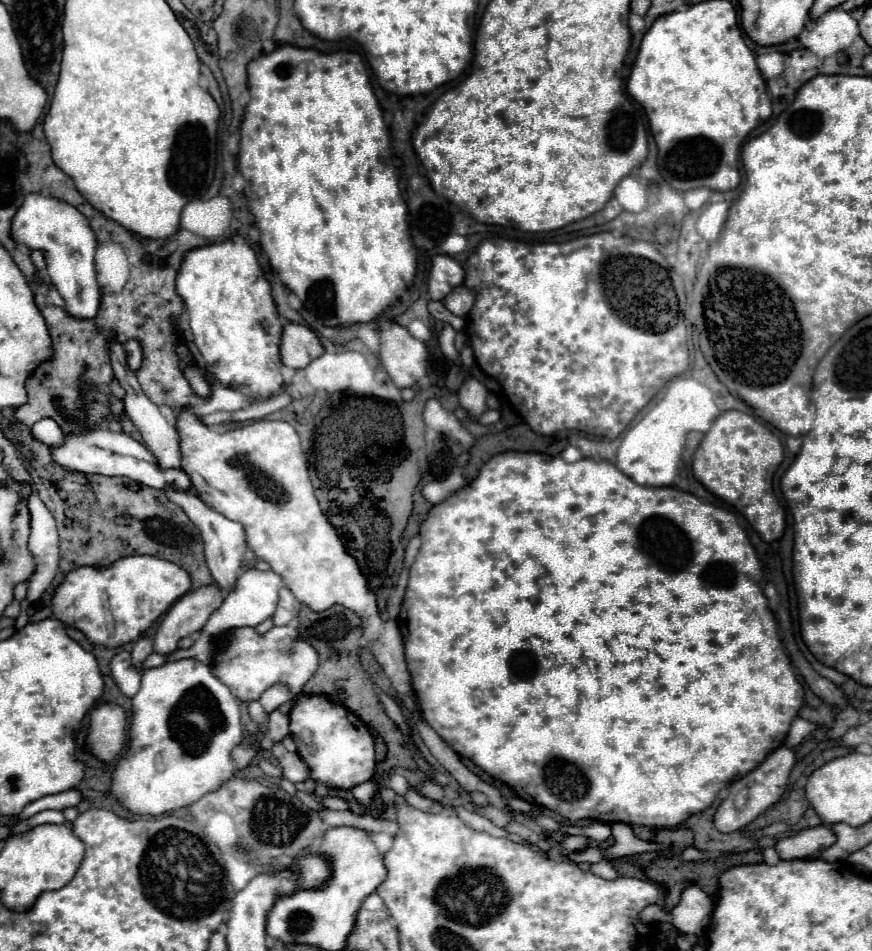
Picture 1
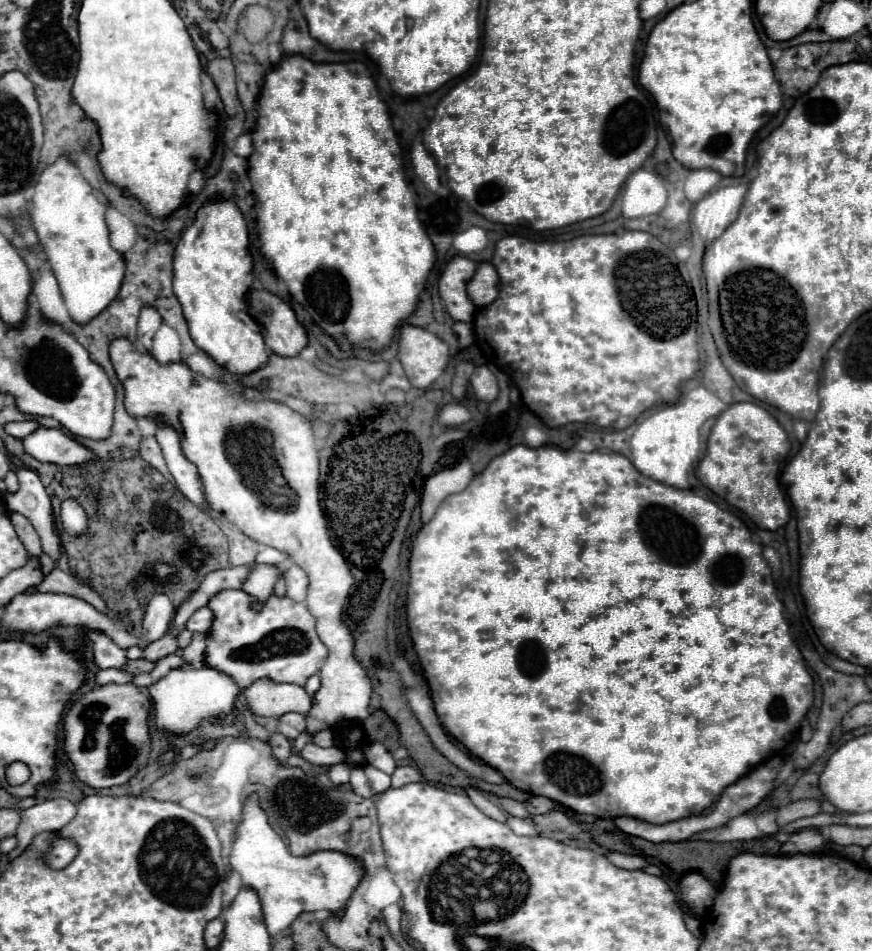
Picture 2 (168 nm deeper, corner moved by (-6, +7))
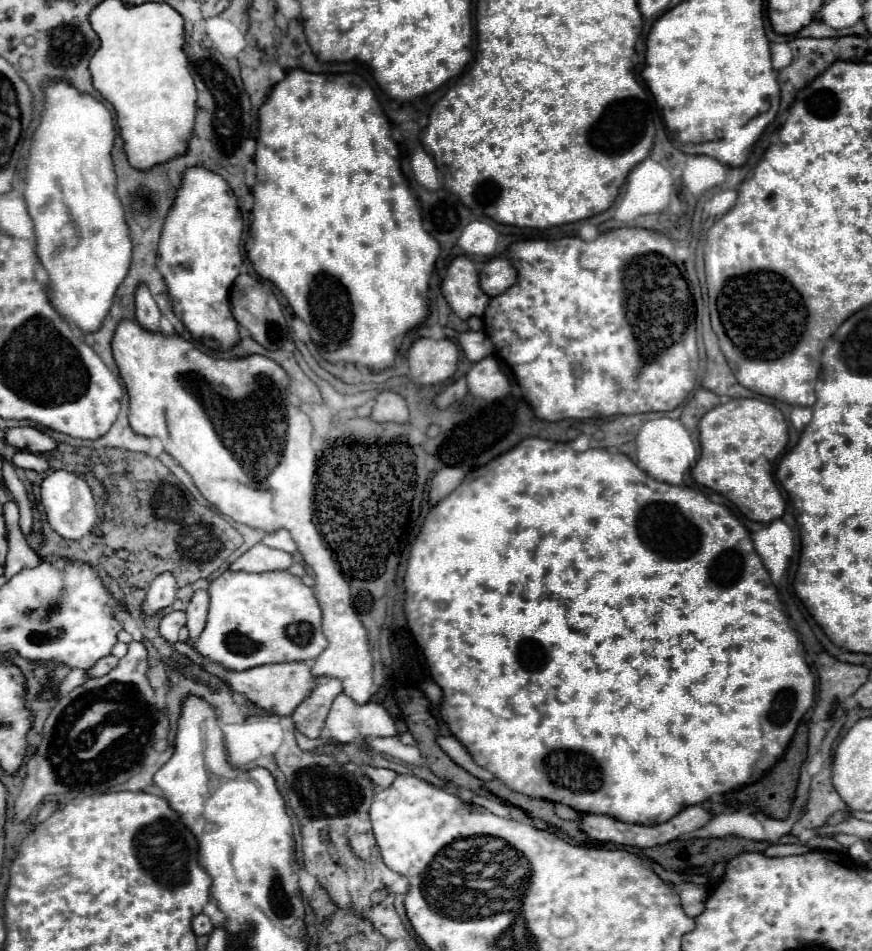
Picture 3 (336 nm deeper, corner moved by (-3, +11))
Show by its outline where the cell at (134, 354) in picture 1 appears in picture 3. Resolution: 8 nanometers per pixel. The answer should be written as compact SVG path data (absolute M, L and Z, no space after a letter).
M139 285L137 293L135 293L135 307L137 307L137 321L149 329L149 331L157 331L159 329L159 317L161 311L155 305L153 295L149 293L147 285Z

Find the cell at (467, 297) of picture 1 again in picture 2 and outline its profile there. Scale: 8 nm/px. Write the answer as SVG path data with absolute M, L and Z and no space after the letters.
M482 263L476 271L476 275L472 277L472 281L468 283L468 297L474 305L478 307L486 307L490 305L500 291L500 281L498 281L498 273L490 263Z

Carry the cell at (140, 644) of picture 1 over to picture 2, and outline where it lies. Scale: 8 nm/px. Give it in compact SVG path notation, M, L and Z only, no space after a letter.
M154 595L152 601L146 607L146 615L144 615L144 625L142 625L142 637L140 637L140 647L148 647L152 641L160 639L170 621L174 617L174 607L170 603L170 599L166 595Z

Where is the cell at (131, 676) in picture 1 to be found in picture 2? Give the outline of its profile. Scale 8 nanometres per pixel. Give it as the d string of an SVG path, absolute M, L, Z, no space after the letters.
M90 633L90 639L94 641L94 661L100 669L124 669L128 663L126 659L126 649L118 647L108 635L104 633Z

